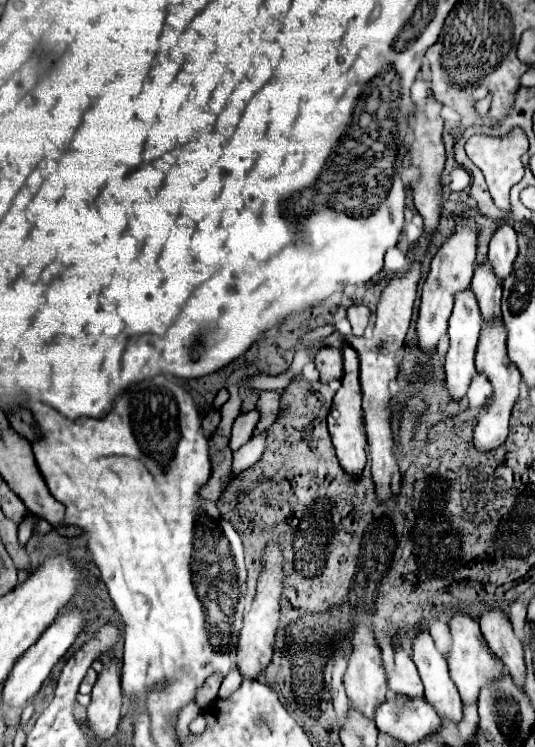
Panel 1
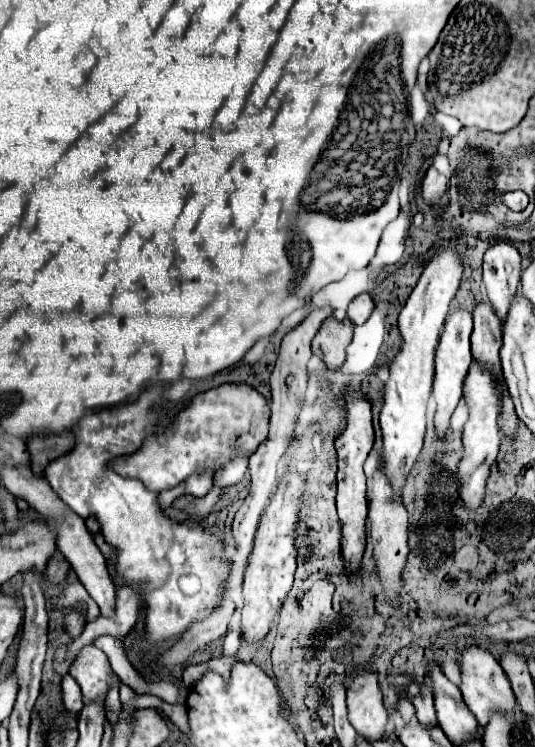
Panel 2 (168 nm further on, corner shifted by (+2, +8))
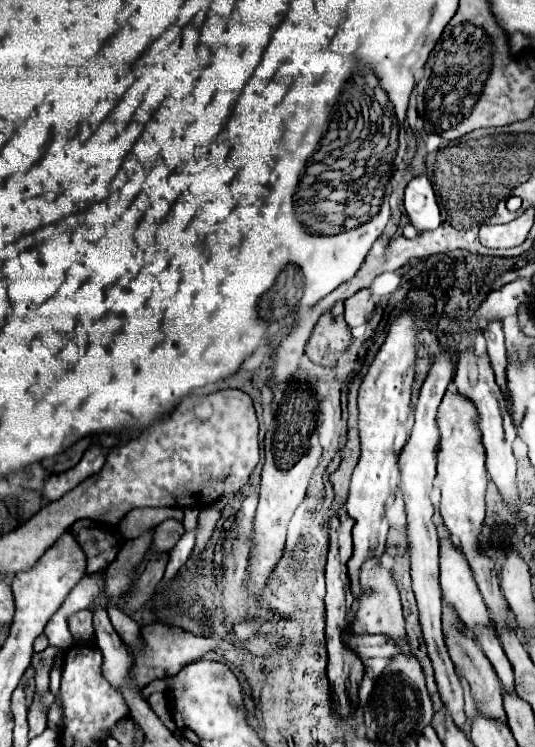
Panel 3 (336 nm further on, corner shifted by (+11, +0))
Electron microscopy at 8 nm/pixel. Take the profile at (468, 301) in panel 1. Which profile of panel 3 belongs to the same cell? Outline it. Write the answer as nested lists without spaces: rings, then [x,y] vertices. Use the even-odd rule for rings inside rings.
[[[441,348],[439,354],[433,360],[433,366],[421,386],[421,396],[415,408],[415,426],[411,432],[409,442],[405,444],[405,452],[401,452],[401,490],[405,496],[405,508],[407,508],[407,526],[409,526],[409,540],[411,540],[411,578],[413,578],[413,592],[419,606],[419,620],[421,630],[427,642],[429,658],[435,668],[435,680],[439,686],[439,694],[445,702],[445,708],[453,722],[461,726],[461,730],[469,730],[467,716],[463,712],[463,690],[459,684],[459,678],[455,674],[455,666],[447,654],[443,632],[441,632],[441,588],[439,588],[439,538],[433,524],[433,504],[431,504],[431,492],[433,492],[433,478],[437,472],[437,448],[439,448],[439,428],[437,428],[437,410],[441,404],[441,398],[449,386],[449,382],[455,376],[455,360],[451,348]]]

